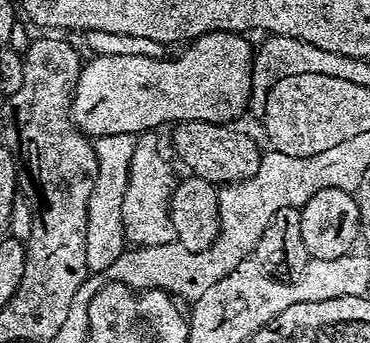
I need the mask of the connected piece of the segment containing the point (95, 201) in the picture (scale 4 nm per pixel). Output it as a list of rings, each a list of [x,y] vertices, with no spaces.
[[[109,133],[94,140],[97,165],[97,181],[93,181],[93,193],[87,202],[87,233],[85,235],[85,261],[91,273],[105,273],[128,246],[125,229],[122,228],[121,207],[125,202],[125,189],[129,185],[129,169],[133,161],[136,136],[129,133]]]

